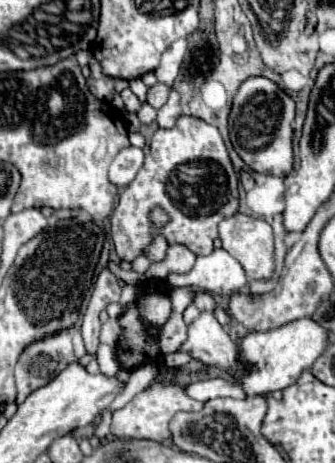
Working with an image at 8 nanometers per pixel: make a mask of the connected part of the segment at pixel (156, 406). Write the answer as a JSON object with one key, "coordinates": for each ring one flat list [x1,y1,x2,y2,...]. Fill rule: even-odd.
{"coordinates":[[153,383,145,391,141,391,133,401,129,401,123,409,113,413,111,419,111,433,119,439,153,439,163,441,169,437,169,421,177,411,199,411,203,403,193,401,187,397,185,389,167,385,167,383]]}

